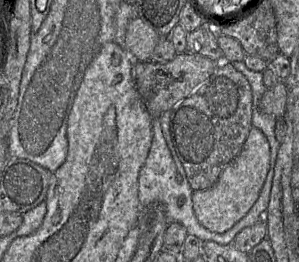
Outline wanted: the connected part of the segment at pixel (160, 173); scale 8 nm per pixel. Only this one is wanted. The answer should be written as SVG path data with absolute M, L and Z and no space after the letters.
M244 61L230 63L232 63L234 68L241 72L247 78L251 86L253 97L252 125L253 127L260 129L264 133L270 145L269 171L267 173L267 177L261 189L260 195L257 201L248 211L248 213L231 229L224 233L211 232L199 223L193 210L192 195L194 190L191 188L188 182L186 173L179 173L176 168L176 165L173 161L170 150L167 146L162 132L160 118L155 118L152 121L152 143L146 161L139 172L138 178L138 196L142 207L154 201L159 201L165 206L168 223L180 223L186 228L188 234L198 237L203 242L214 241L221 245L231 243L234 240L235 236L244 228L254 225L258 221L262 220L265 216L270 200L277 154L280 148L280 144L275 137L275 125L277 119L273 116L262 113L259 109L259 102L263 94L267 90L263 82L263 72L256 72L248 69Z

